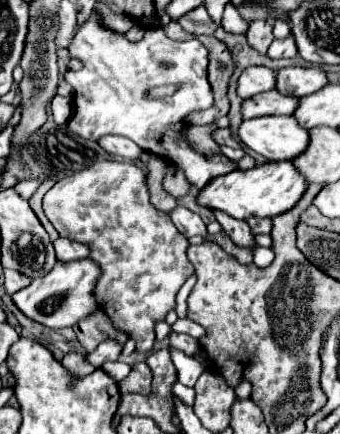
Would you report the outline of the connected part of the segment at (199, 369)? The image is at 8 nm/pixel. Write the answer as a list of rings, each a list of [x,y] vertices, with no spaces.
[[[168,345],[168,351],[172,355],[172,363],[176,365],[176,371],[178,371],[178,381],[186,387],[194,387],[194,383],[198,381],[198,377],[204,373],[204,367],[200,365],[200,361],[196,361],[194,357],[188,357],[184,355],[182,351],[178,349],[172,349]]]

